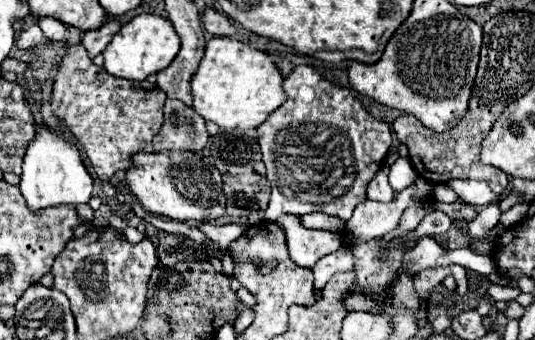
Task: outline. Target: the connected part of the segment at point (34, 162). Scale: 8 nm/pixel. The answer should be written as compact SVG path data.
M41 125L27 145L19 189L29 209L33 211L53 205L79 205L79 203L89 203L93 191L93 177L89 175L83 163L81 151L71 139L67 139L61 131Z

